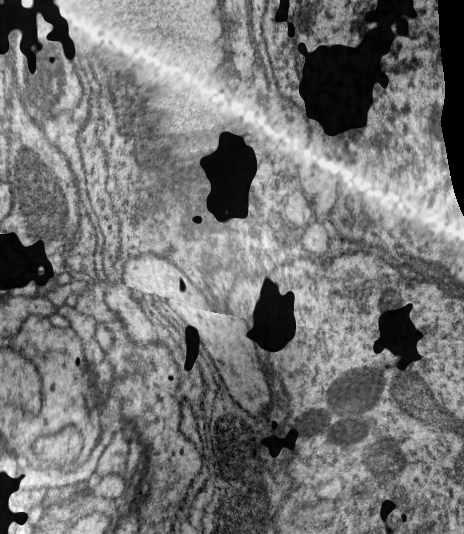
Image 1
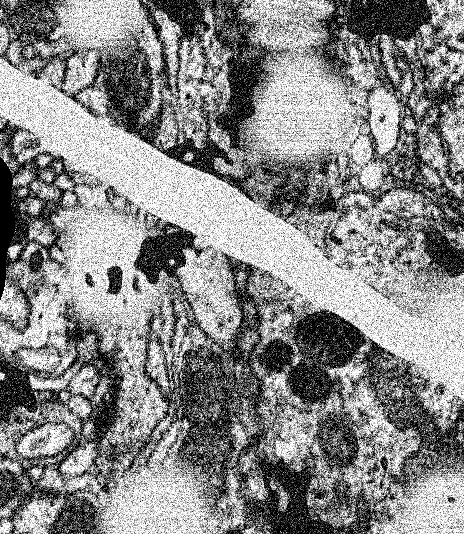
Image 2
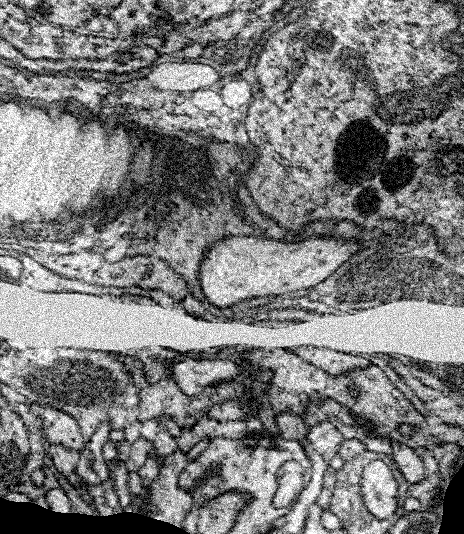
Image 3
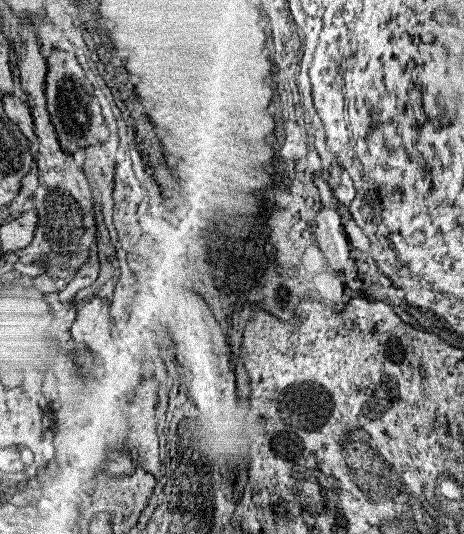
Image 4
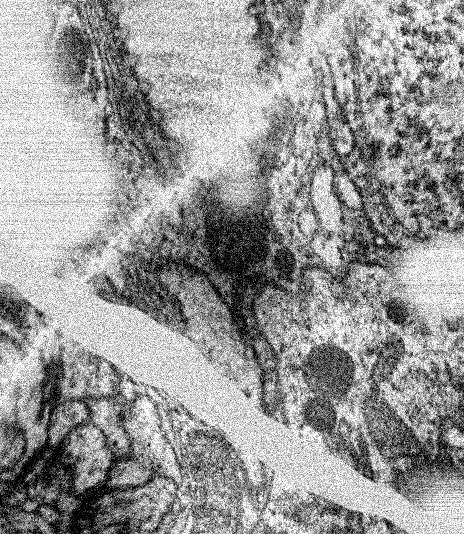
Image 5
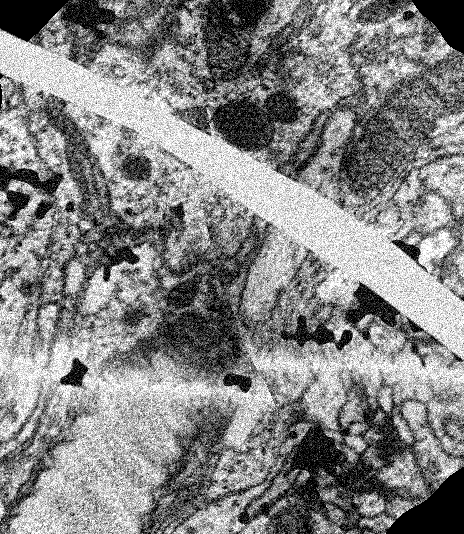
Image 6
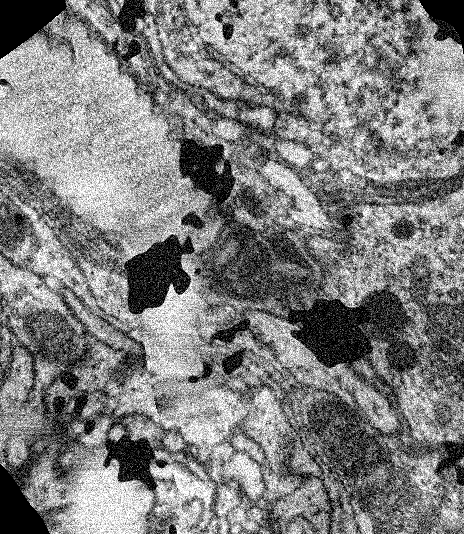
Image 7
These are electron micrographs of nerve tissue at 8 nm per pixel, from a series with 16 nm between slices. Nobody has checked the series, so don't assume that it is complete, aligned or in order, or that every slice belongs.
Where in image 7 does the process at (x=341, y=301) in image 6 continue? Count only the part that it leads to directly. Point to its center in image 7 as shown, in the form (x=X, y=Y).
(x=207, y=420)

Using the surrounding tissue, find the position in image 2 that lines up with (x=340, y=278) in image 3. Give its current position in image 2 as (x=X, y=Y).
(x=207, y=350)

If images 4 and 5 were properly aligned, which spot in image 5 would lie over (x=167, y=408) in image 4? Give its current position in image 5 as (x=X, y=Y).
(x=170, y=423)

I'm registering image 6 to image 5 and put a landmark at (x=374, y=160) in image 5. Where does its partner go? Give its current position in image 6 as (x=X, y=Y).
(x=32, y=280)

